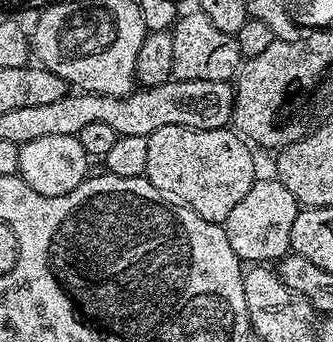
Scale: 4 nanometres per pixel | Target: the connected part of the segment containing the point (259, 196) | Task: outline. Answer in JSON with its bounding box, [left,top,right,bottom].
[222,178,301,262]

